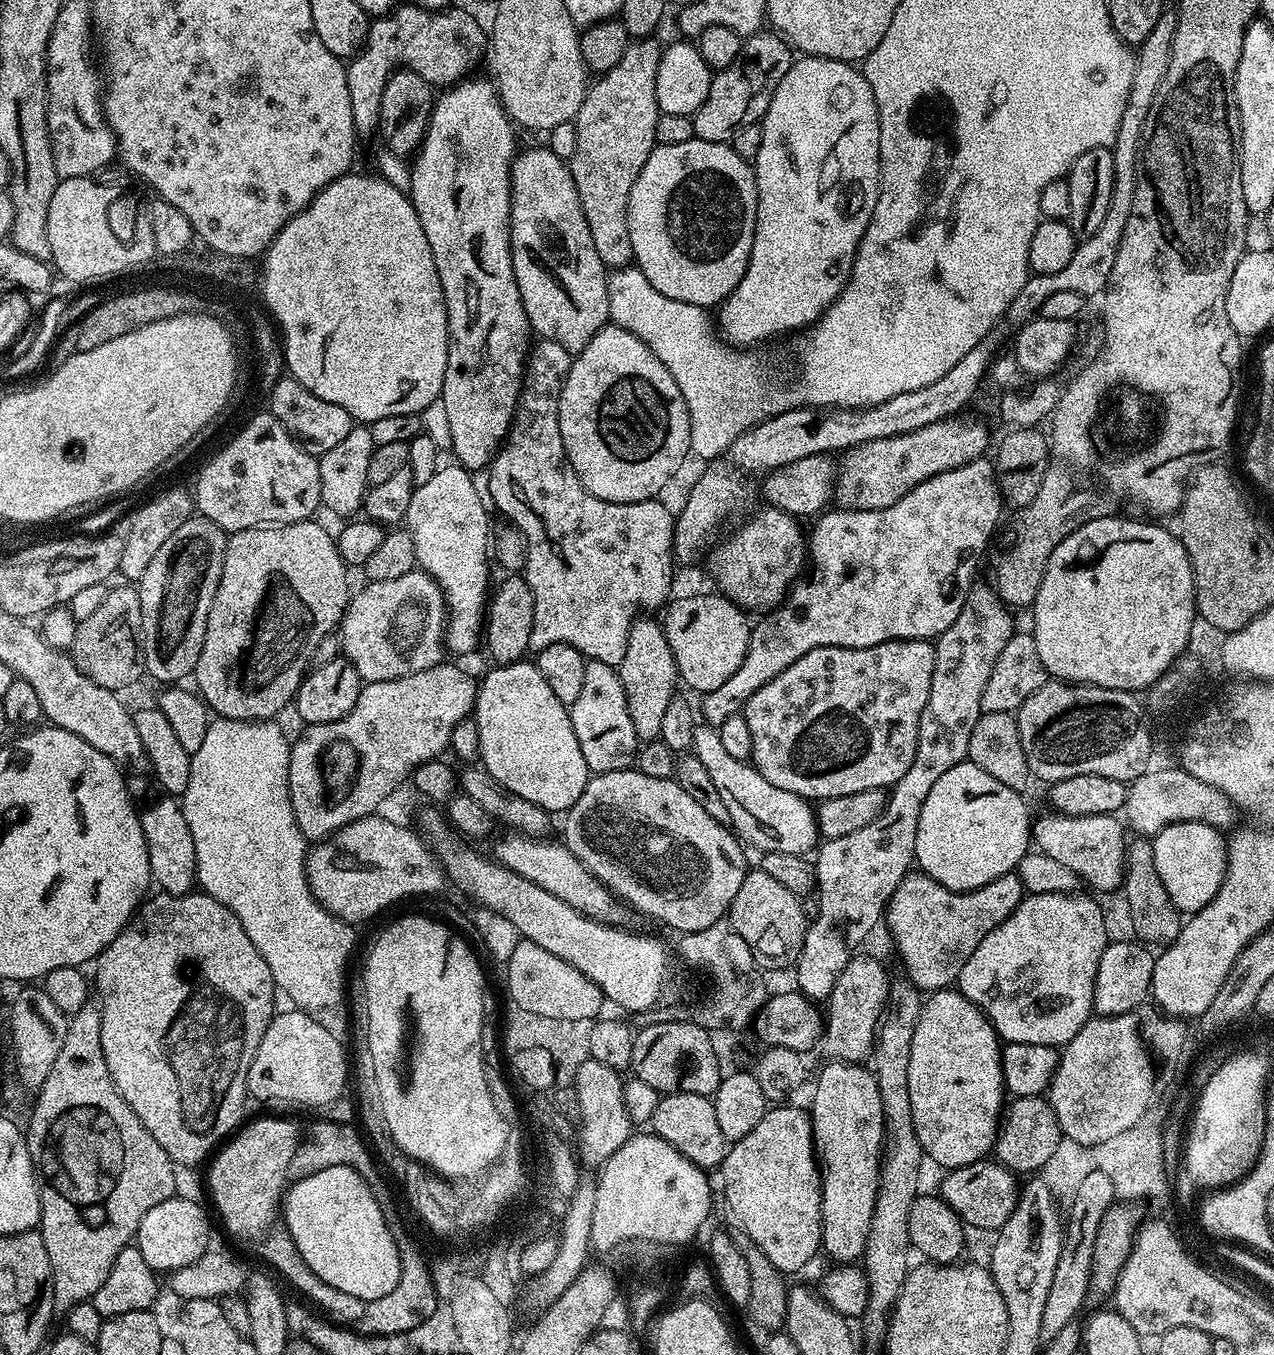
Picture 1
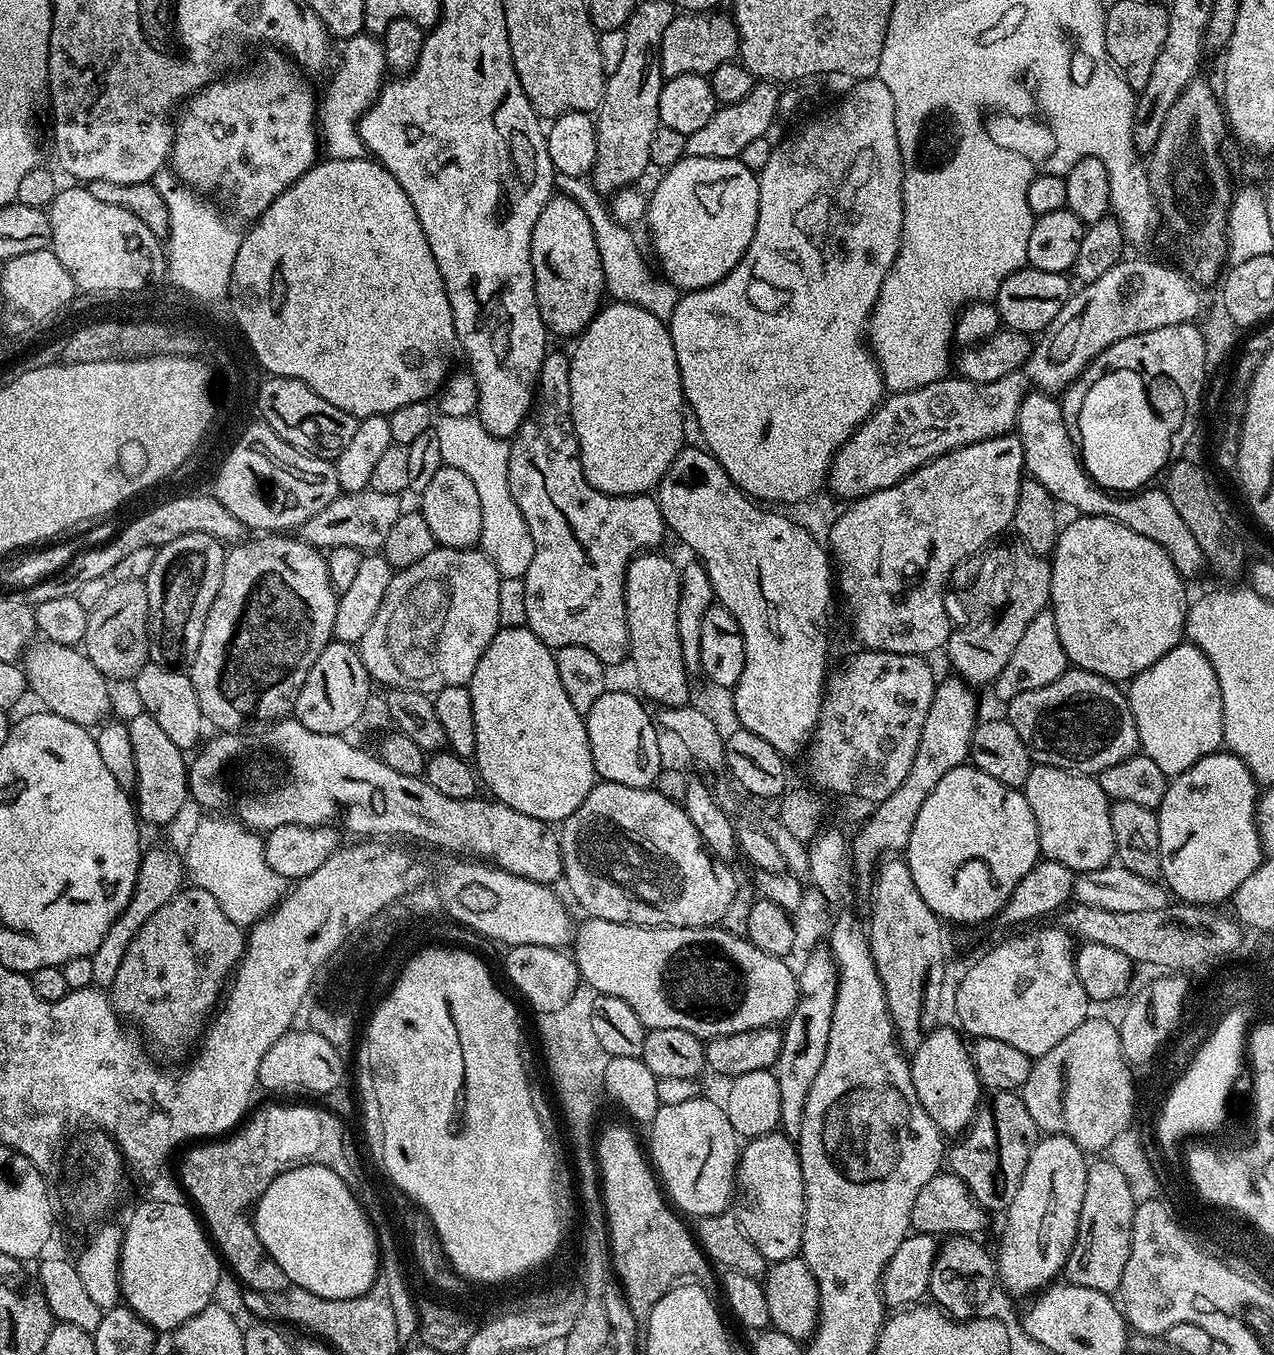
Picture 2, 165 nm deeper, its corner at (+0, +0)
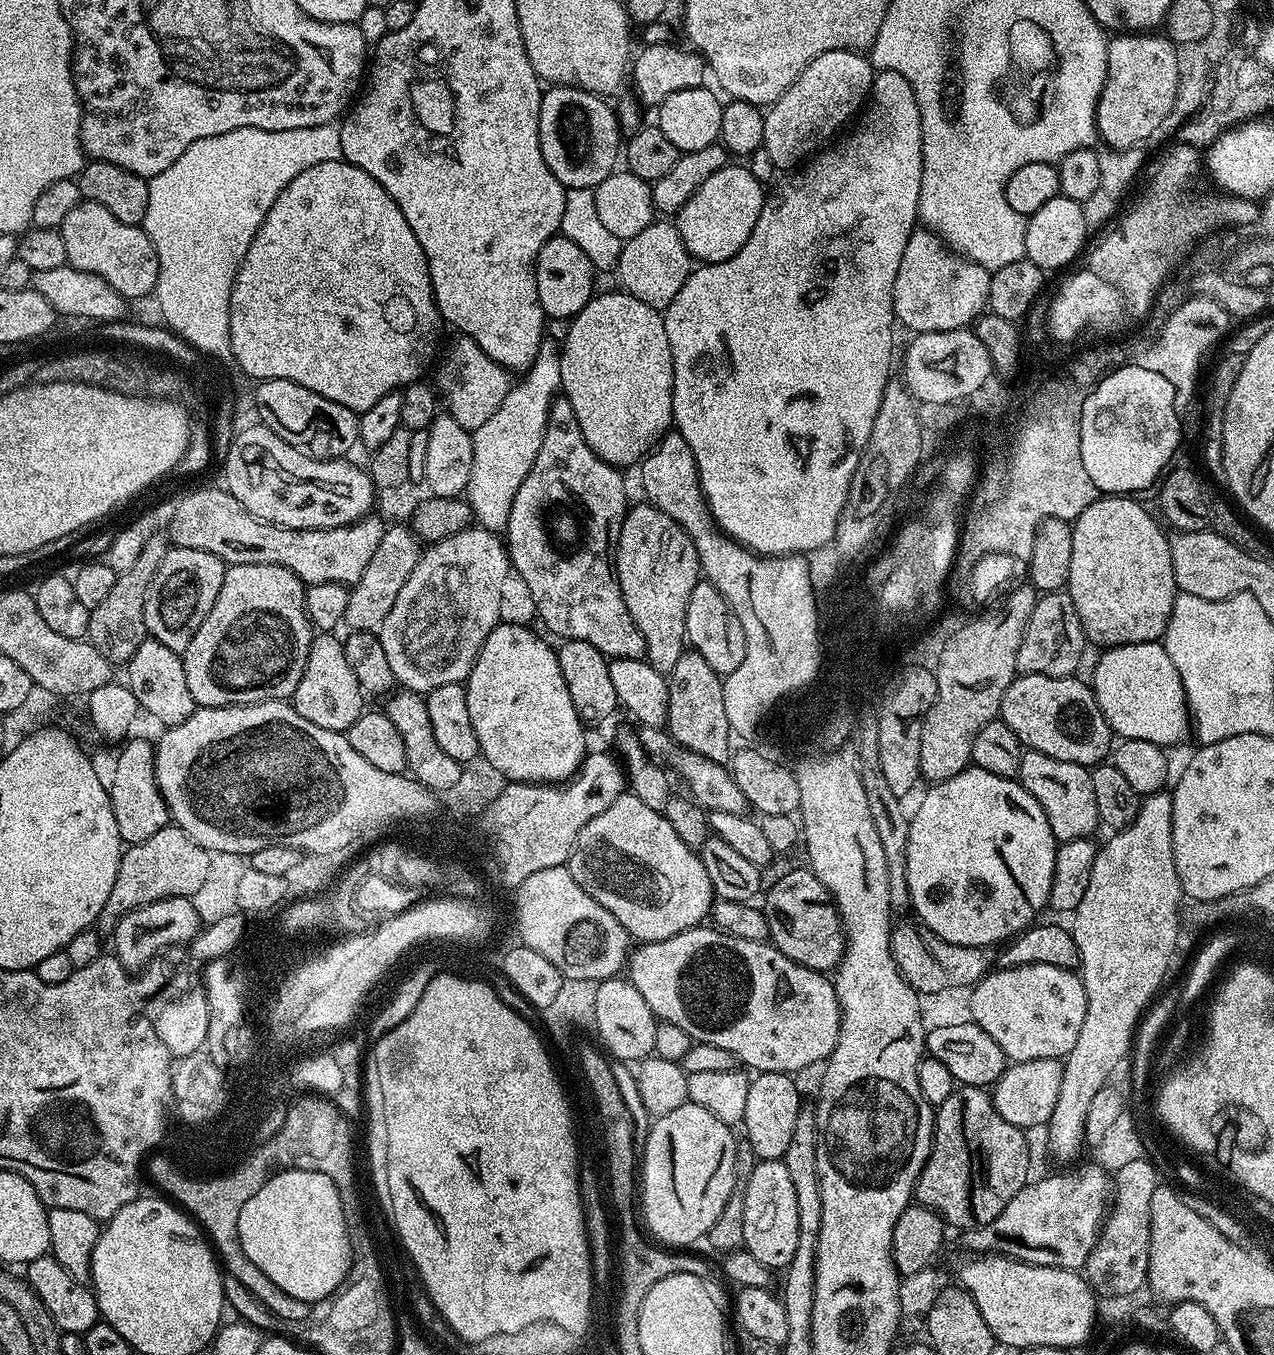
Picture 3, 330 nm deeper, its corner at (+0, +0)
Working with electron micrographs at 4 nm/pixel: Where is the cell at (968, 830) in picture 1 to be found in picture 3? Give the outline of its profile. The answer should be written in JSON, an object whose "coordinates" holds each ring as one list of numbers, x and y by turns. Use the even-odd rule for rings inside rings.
{"coordinates":[[969,766,954,778,944,780,941,784,933,784,927,789,929,792,920,800,916,813,911,813,908,822,908,845,906,846,906,878,910,890,910,908,916,911,915,919,927,931,938,938,950,942,954,946,978,946,979,948,992,948,1003,945,1020,935,1026,928,1037,923,1043,908,1049,907,1050,886,1054,878,1054,862,1058,841,1050,830,1050,822,1046,822,1046,814,1042,814,1042,806,1027,792,1015,779,998,774,990,774,986,770]]}

